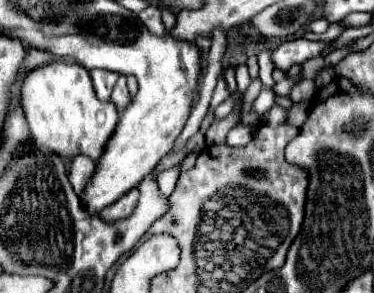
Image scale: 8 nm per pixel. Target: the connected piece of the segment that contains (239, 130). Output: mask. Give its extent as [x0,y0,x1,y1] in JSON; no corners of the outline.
[226,125,252,145]

